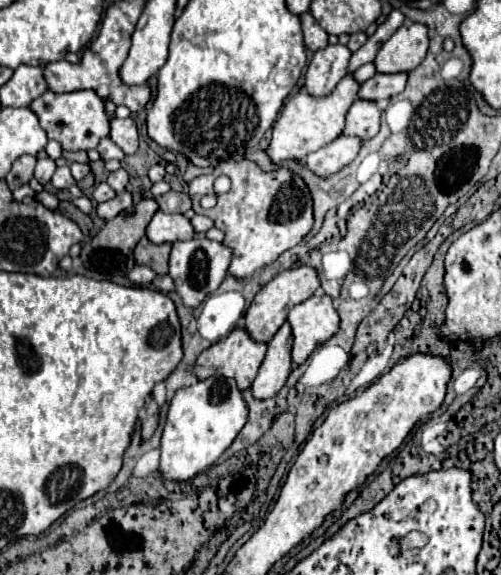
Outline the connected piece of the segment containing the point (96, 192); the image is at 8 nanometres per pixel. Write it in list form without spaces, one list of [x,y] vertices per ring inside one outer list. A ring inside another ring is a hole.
[[[99,183],[99,185],[93,187],[93,199],[95,199],[97,203],[109,201],[109,199],[113,199],[113,197],[115,197],[115,191],[113,191],[107,183]]]

